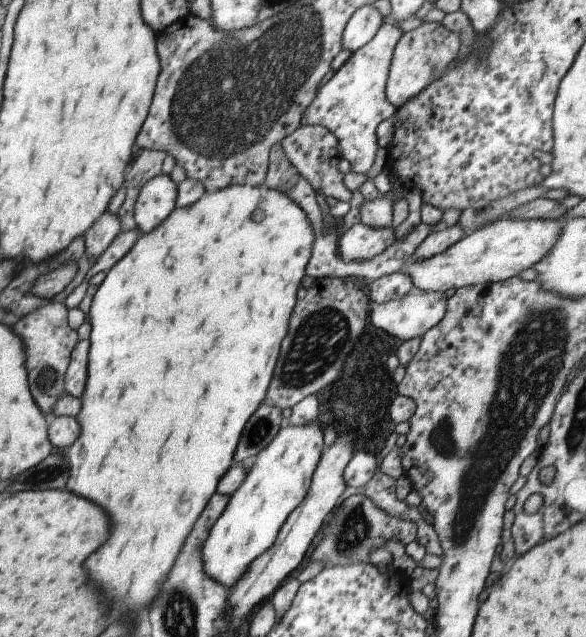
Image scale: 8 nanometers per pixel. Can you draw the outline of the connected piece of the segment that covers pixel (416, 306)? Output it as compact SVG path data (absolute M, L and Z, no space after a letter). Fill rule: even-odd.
M413 288L409 295L405 295L403 299L395 301L386 301L383 303L370 303L370 316L373 325L386 331L391 337L399 337L401 341L411 341L415 337L422 338L423 335L435 327L447 311L447 297L444 292L426 292L419 288Z

